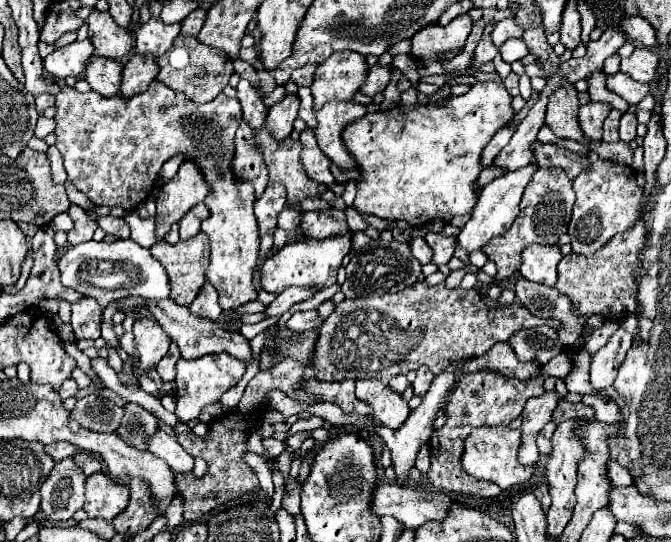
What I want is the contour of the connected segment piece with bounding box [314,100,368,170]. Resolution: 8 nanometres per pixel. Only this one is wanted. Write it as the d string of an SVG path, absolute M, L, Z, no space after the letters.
M328 102L324 104L324 108L320 108L320 112L316 112L316 128L314 128L314 136L318 140L320 150L334 162L338 164L342 170L346 168L356 168L354 158L348 154L344 142L342 142L342 130L362 118L366 114L366 106L356 104L356 102Z

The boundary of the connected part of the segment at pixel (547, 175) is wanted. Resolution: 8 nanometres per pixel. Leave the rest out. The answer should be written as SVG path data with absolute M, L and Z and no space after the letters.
M538 168L538 172L532 176L532 182L524 190L522 202L520 202L520 214L514 220L512 228L502 234L500 238L492 238L482 252L488 256L498 266L496 280L506 282L512 276L518 274L520 270L520 254L528 244L558 244L560 236L566 234L568 230L568 220L572 216L572 206L574 206L574 190L572 182L560 168Z

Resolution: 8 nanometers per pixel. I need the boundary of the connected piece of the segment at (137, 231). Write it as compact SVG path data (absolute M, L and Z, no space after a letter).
M126 212L124 220L132 230L132 240L138 242L144 248L150 248L152 244L156 244L156 220L154 218L140 218L136 212Z

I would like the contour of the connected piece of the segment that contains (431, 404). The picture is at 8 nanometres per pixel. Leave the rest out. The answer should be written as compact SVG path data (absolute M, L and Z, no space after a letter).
M450 364L440 376L434 378L430 390L426 392L426 396L422 398L422 404L410 412L408 420L398 428L398 430L390 430L390 428L384 428L384 426L370 427L369 430L375 432L376 434L384 438L386 446L392 450L392 464L396 468L396 480L398 482L404 482L408 478L408 470L414 466L414 460L416 460L416 452L418 448L430 440L432 436L432 422L436 418L436 414L440 412L440 408L444 406L446 402L446 396L450 394L450 388L454 386L456 382L456 364Z

